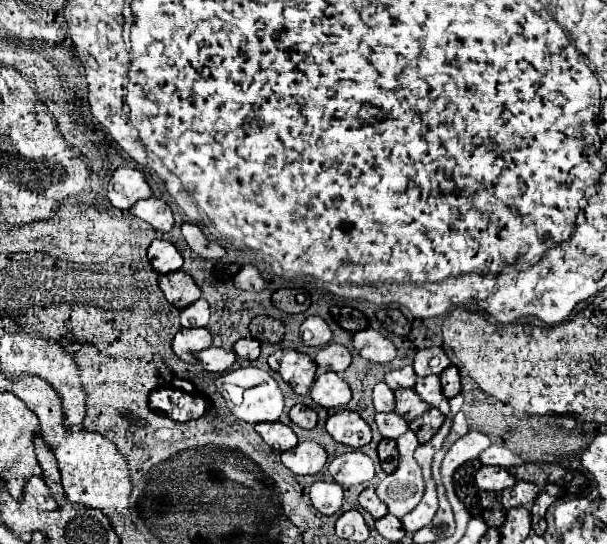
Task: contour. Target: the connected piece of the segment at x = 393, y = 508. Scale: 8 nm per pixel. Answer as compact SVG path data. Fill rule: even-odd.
M408 430L396 440L396 444L400 452L400 464L396 472L388 474L384 480L378 482L376 494L378 498L382 498L382 502L386 502L390 514L402 518L418 506L424 494L424 480L422 470L414 460L414 450L420 444L416 434Z

